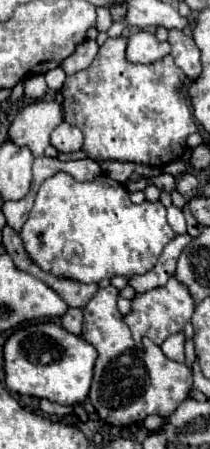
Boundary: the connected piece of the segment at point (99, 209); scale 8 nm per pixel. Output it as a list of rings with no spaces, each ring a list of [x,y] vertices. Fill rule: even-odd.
[[[60,171],[40,185],[20,237],[28,255],[44,271],[82,283],[98,283],[114,275],[132,277],[150,271],[176,233],[168,229],[166,209],[160,201],[134,205],[124,185],[108,175],[82,183]]]

